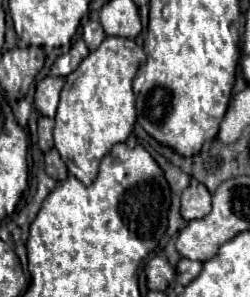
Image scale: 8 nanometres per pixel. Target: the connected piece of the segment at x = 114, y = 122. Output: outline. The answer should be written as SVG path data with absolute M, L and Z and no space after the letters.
M106 37L102 45L66 77L56 113L54 147L66 163L68 173L84 185L96 179L102 157L116 143L126 141L136 123L132 79L142 61L146 61L146 55L132 39Z

